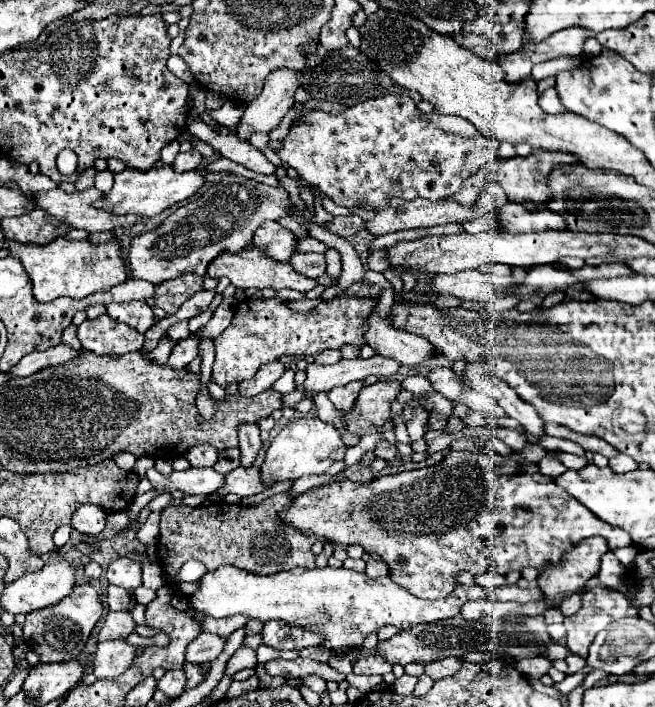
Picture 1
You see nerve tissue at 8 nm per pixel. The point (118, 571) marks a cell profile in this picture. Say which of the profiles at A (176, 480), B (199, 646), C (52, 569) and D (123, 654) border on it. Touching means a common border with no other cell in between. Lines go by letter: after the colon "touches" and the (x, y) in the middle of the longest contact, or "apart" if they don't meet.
A: apart
B: apart
C: apart
D: apart

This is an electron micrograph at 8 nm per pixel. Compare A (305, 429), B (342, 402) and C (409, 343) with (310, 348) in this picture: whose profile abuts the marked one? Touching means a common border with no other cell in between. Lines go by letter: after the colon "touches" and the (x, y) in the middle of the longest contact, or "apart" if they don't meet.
A: apart
B: apart
C: touches (368, 322)

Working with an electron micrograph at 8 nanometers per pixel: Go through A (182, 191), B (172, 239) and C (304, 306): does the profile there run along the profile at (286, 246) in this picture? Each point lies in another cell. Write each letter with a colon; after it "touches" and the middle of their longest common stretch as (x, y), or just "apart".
A: apart
B: touches (259, 225)
C: apart

